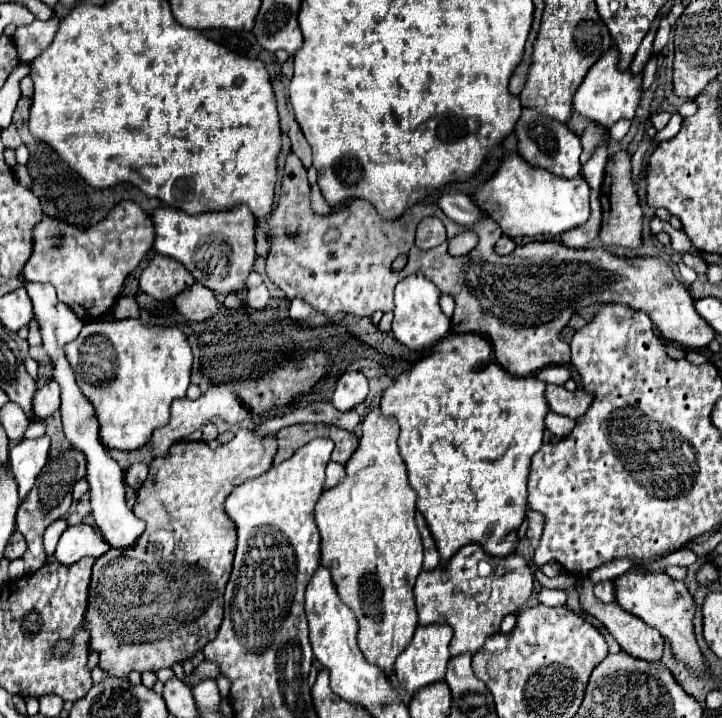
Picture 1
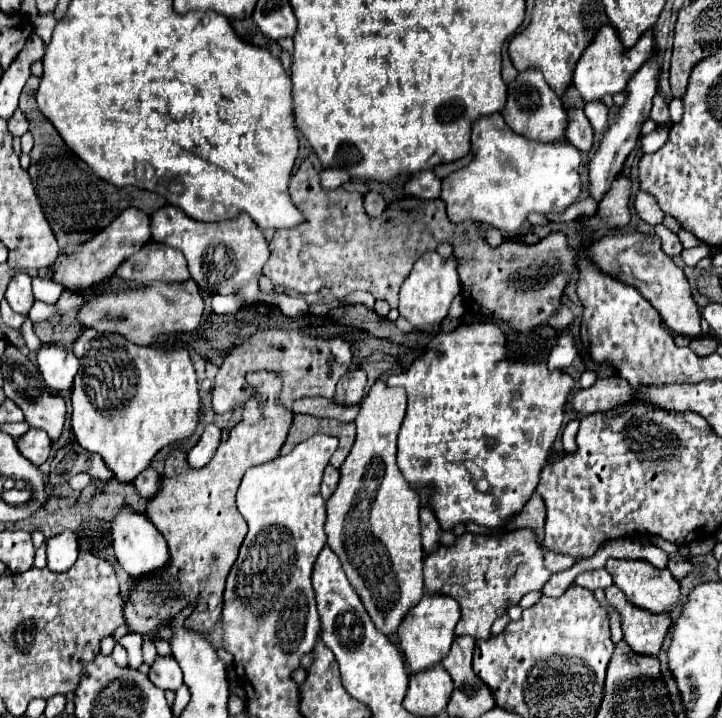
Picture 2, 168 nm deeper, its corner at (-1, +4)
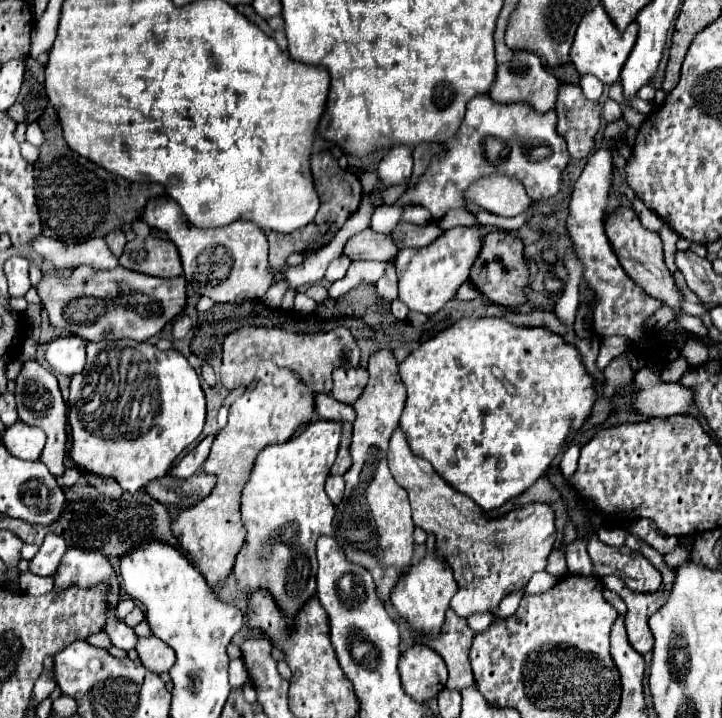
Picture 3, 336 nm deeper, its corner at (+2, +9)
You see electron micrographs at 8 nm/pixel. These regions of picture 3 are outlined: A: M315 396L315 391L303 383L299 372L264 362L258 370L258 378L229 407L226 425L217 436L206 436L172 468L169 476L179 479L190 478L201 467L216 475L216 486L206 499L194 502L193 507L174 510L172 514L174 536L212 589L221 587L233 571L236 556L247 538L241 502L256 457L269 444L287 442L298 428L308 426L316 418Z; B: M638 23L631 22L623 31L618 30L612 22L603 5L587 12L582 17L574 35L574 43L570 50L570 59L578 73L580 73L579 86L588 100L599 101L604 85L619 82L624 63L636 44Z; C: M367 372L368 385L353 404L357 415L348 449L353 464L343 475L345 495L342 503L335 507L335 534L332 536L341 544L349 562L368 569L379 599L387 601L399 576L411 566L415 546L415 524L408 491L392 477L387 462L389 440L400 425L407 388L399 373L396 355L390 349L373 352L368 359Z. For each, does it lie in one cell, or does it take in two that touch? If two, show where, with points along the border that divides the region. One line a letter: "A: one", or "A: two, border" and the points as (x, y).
A: two, border (215, 437), (203, 462), (203, 466)
B: two, border (580, 75), (583, 73), (595, 75), (605, 84)
C: one

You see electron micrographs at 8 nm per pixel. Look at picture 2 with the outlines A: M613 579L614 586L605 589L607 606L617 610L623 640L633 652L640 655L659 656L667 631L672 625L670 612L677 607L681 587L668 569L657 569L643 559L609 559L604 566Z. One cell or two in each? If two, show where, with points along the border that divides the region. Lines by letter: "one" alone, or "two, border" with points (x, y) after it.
A: two, border (614, 586), (628, 600), (644, 610), (649, 610), (653, 613), (669, 613)

